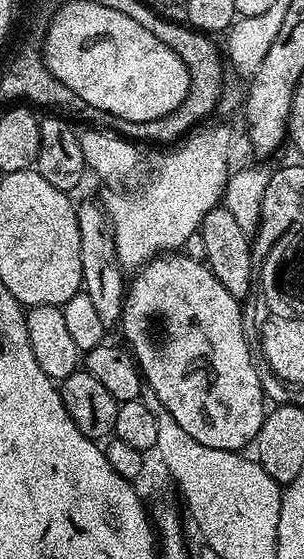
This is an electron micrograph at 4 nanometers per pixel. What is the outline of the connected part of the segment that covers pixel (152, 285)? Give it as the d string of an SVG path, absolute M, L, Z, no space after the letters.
M185 253L159 255L140 268L134 279L132 276L119 331L125 334L124 342L141 368L148 390L159 397L179 426L191 433L195 441L211 445L211 449L241 453L257 438L265 420L263 403L267 398L261 385L261 371L253 364L253 355L249 352L249 339L241 320L242 304L223 289L215 273L200 258L181 254Z

